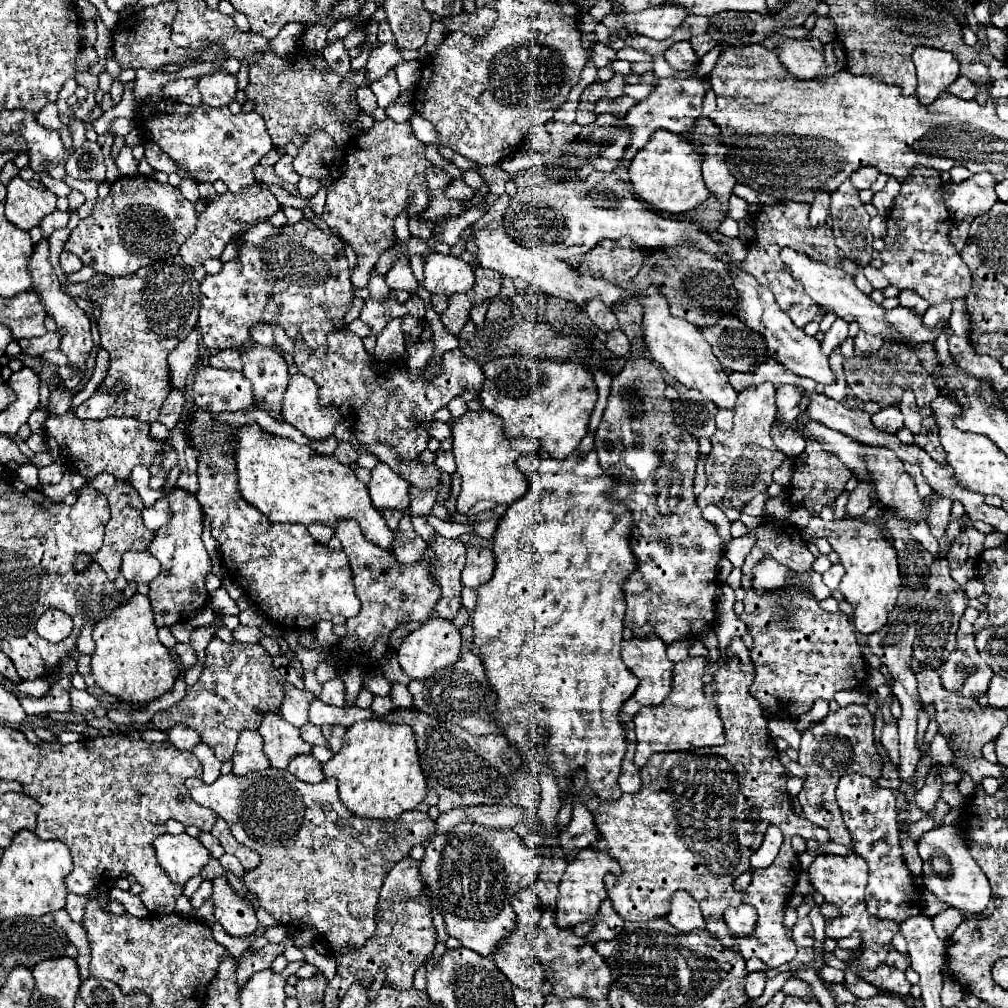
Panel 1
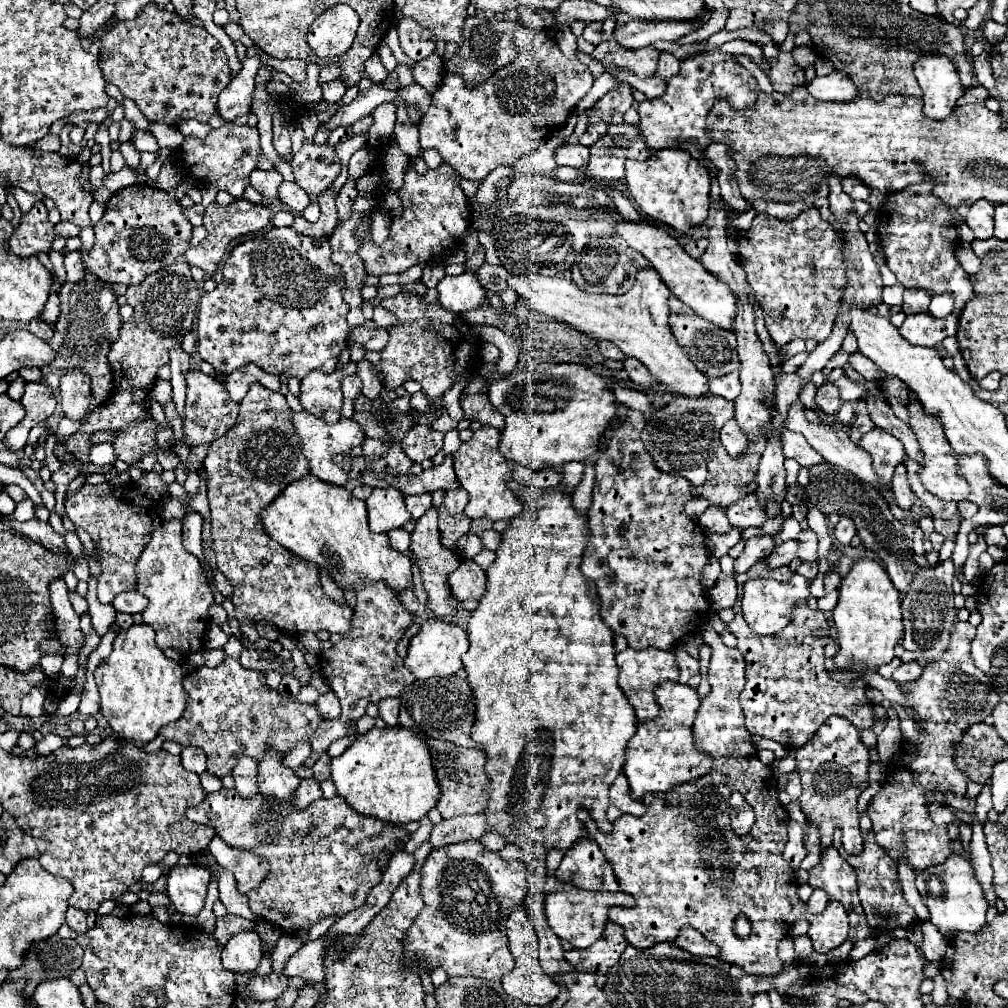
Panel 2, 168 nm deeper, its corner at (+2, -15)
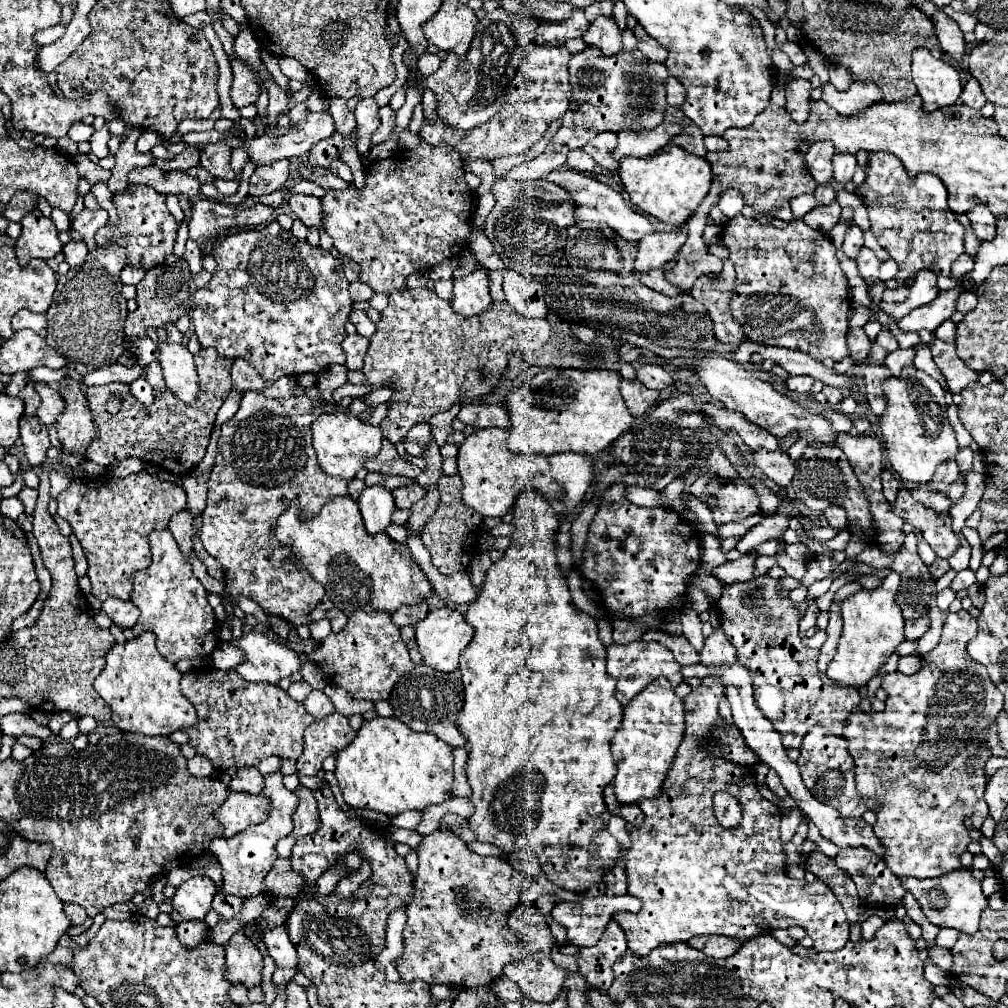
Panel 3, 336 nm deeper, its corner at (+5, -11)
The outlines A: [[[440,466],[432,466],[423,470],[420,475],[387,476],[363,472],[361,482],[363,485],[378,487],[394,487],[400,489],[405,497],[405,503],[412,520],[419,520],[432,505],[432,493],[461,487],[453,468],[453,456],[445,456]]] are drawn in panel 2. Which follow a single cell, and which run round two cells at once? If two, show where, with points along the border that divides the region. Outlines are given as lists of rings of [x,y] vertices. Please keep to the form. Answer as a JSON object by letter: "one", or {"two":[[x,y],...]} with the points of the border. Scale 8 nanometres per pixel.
{"A":{"two":[[431,493],[426,491],[404,496]]}}

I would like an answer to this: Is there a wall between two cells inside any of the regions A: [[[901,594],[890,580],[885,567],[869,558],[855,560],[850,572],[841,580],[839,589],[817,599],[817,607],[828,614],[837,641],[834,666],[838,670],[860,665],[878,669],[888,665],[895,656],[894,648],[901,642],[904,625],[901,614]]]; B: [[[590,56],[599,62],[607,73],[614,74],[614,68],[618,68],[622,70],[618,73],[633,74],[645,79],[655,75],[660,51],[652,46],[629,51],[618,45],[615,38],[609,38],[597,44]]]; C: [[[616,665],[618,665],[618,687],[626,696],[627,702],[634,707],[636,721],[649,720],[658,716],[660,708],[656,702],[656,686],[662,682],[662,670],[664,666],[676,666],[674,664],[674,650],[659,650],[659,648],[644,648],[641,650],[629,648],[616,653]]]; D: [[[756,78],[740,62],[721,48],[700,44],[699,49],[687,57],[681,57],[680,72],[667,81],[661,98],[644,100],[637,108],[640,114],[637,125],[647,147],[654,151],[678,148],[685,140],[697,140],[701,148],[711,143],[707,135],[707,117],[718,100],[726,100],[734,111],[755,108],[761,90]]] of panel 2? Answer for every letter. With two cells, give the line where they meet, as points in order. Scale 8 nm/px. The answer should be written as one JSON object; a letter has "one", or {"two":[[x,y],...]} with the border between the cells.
{"A":{"two":[[839,589],[837,602],[830,611],[830,614]]},"B":"one","C":"one","D":"one"}

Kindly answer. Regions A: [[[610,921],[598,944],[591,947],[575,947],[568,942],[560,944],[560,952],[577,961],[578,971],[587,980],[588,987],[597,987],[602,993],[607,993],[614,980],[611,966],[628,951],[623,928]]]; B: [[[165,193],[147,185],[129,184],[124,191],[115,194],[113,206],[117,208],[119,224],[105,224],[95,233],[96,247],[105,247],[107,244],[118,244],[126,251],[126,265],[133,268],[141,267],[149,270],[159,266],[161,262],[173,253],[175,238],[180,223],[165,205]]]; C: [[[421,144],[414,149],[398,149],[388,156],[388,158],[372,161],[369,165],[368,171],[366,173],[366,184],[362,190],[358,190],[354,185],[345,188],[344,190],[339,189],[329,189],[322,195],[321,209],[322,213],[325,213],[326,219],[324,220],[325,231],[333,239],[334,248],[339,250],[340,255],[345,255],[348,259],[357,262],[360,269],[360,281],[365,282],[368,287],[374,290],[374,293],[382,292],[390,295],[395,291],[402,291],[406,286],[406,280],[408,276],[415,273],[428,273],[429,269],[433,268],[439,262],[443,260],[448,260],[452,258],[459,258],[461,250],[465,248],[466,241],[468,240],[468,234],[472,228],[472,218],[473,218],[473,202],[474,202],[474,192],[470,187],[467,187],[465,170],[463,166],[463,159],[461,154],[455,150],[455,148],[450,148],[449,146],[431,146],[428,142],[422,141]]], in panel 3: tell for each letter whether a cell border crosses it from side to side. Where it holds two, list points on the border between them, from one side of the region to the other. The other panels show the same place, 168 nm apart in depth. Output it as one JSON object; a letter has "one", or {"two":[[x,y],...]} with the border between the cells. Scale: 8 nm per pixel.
{"A":"one","B":"one","C":"one"}

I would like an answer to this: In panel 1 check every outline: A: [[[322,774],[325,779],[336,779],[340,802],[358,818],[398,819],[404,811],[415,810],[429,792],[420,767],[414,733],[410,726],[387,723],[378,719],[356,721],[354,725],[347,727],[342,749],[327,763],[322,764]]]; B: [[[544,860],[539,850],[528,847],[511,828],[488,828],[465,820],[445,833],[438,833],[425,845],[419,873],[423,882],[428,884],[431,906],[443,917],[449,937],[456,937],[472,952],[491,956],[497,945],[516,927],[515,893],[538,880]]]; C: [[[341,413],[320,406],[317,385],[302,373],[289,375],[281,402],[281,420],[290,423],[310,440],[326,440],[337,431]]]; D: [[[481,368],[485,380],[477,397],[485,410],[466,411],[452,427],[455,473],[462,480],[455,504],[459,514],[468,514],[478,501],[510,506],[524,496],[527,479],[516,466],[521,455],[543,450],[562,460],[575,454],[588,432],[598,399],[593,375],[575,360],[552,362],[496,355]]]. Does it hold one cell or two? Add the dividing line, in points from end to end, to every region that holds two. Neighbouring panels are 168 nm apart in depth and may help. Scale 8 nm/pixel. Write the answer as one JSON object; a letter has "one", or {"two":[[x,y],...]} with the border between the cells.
{"A":"one","B":"one","C":"one","D":{"two":[[485,410],[499,416],[506,436],[529,436],[538,441],[541,449]]}}

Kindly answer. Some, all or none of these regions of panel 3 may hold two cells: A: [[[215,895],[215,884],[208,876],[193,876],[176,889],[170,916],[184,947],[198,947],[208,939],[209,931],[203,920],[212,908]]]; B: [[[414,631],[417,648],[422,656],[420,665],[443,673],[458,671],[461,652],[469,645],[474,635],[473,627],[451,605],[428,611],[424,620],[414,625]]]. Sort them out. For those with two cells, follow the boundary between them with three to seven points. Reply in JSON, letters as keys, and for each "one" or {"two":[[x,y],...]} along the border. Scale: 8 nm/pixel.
{"A":{"two":[[202,920],[185,919],[174,924]]},"B":"one"}

